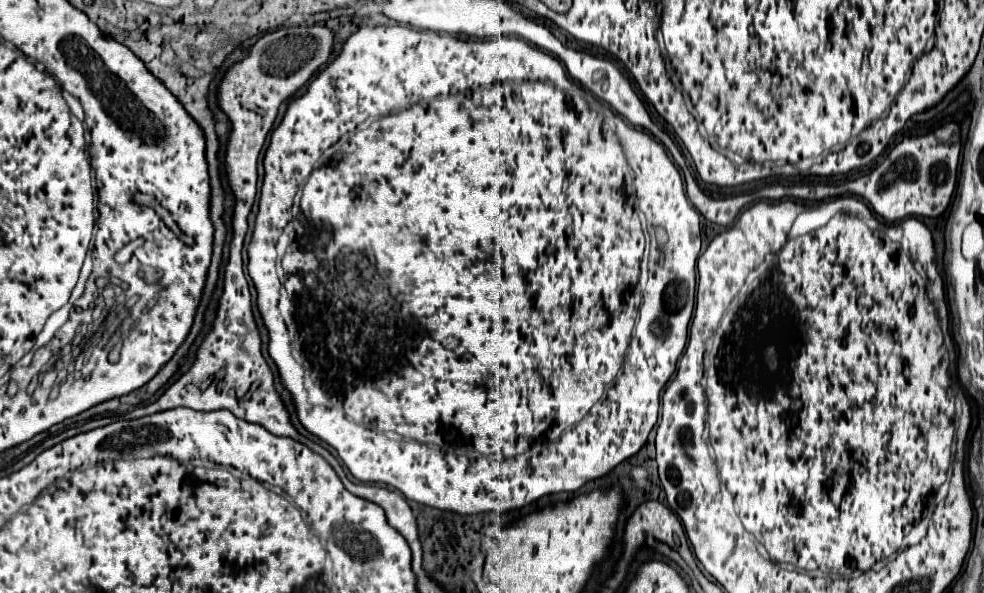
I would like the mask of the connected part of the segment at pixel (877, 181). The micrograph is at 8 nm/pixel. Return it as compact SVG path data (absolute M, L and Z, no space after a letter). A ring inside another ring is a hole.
M945 124L927 136L905 138L869 176L853 180L853 196L865 198L873 206L873 212L885 222L899 222L909 216L937 218L949 206L957 186L959 154L961 136L955 124Z

